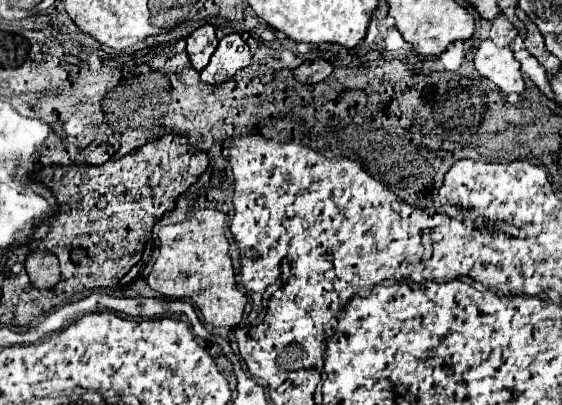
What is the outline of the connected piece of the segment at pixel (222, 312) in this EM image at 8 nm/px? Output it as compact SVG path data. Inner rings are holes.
M201 209L191 219L159 229L159 257L147 277L153 291L163 297L191 299L209 325L237 325L243 317L247 297L237 289L235 269L225 235L227 215L217 209Z

